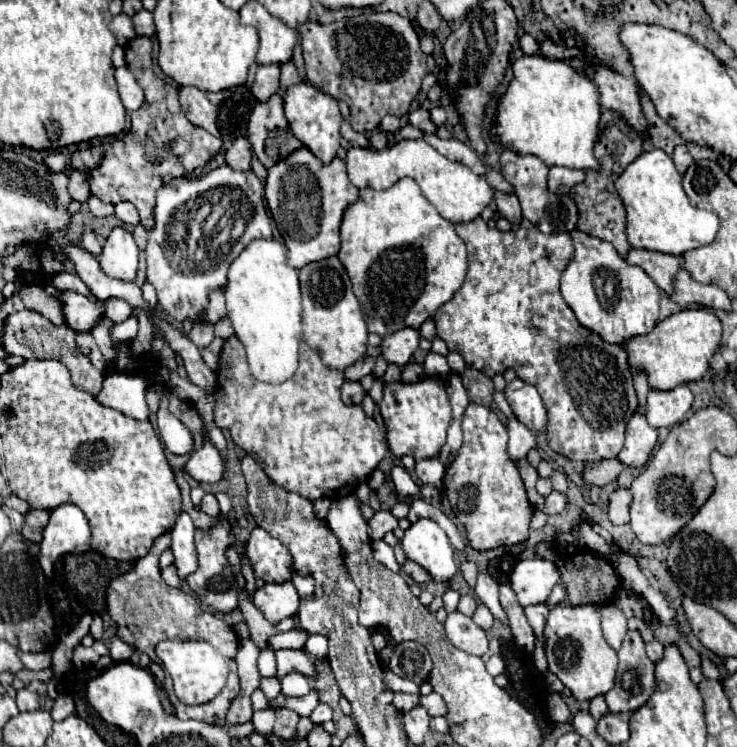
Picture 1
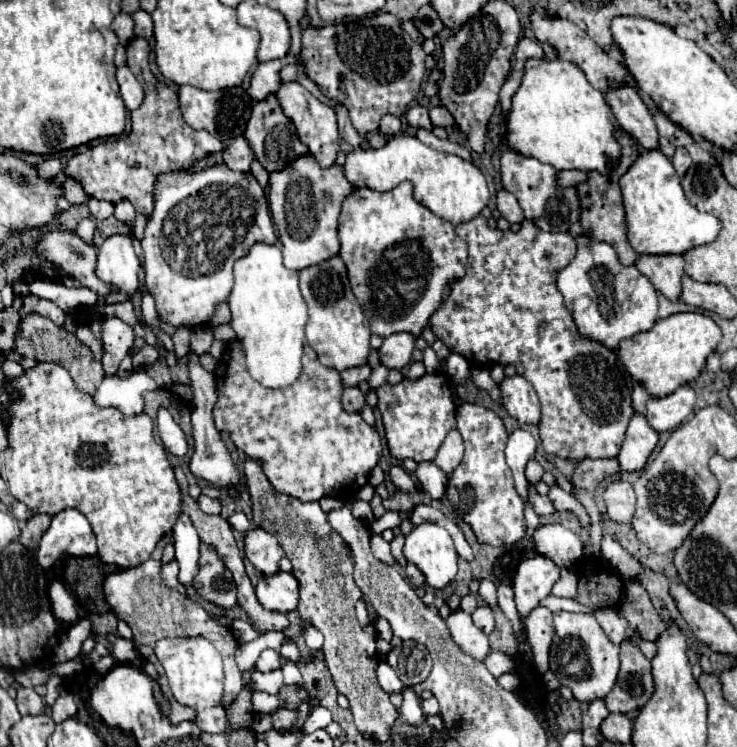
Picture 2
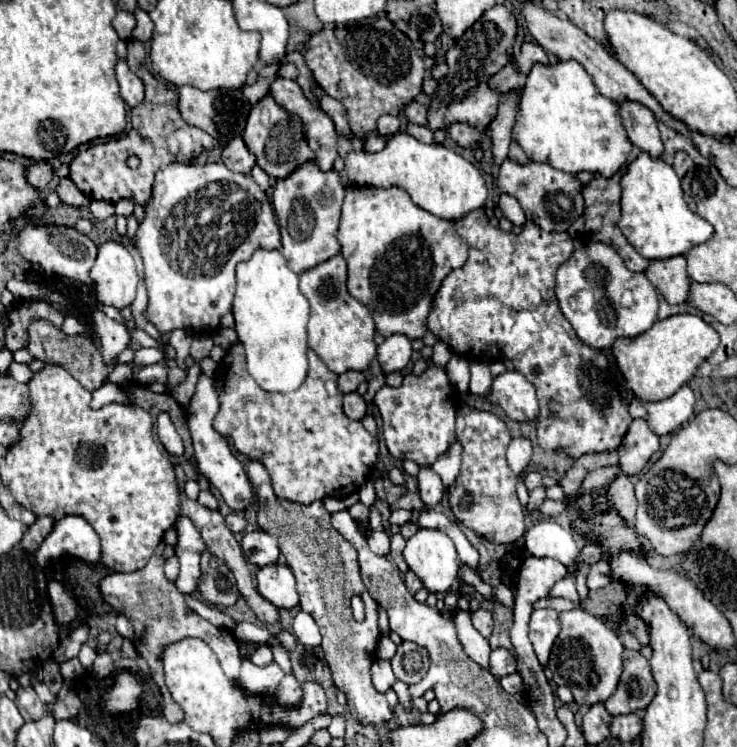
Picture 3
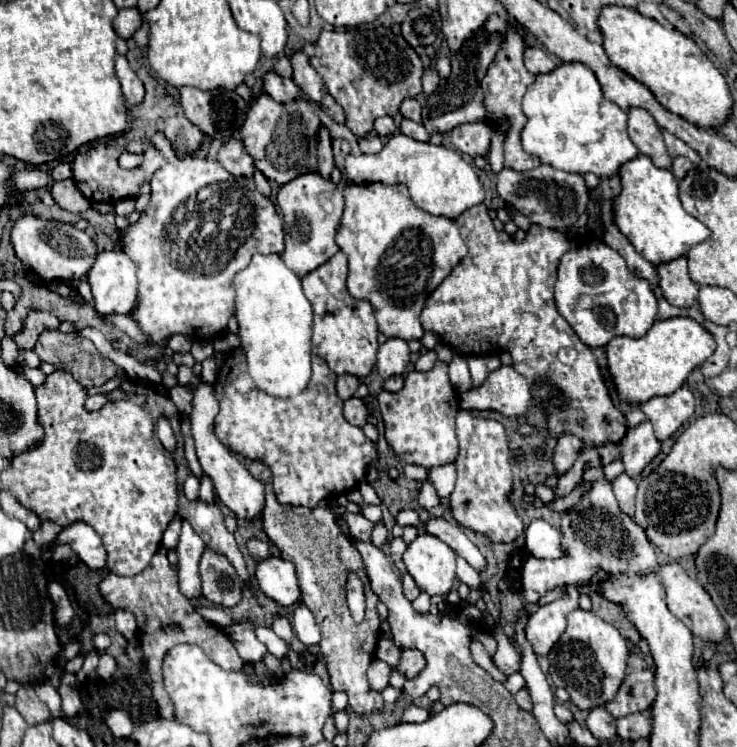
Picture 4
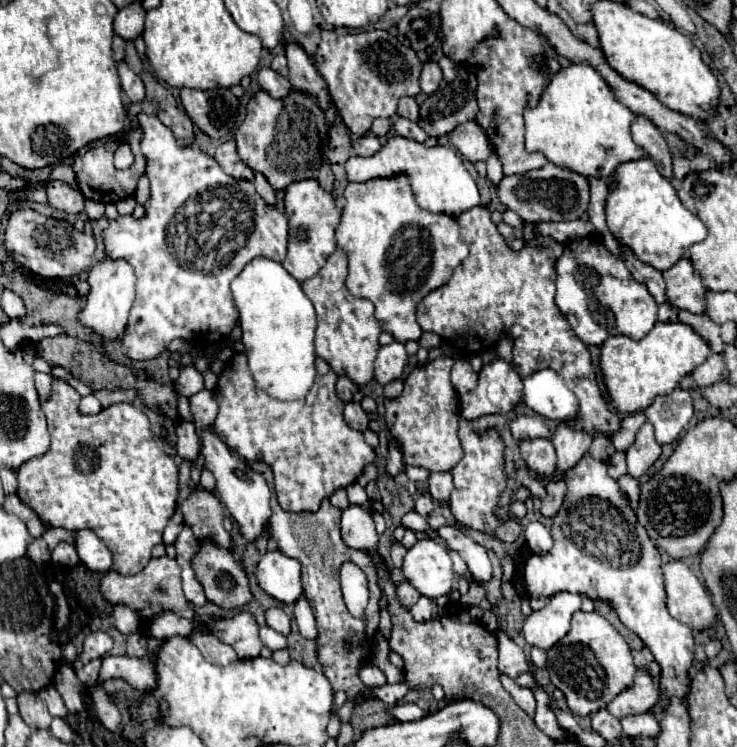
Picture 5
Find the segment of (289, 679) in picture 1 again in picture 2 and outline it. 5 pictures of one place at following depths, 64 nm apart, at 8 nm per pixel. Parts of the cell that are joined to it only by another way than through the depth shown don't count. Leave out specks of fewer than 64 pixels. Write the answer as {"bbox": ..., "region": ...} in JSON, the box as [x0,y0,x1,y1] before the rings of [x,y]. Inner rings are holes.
{"bbox":[282,662,302,686],"region":[[[286,662],[282,666],[282,672],[284,672],[284,684],[286,686],[302,686],[302,674],[292,662]]]}

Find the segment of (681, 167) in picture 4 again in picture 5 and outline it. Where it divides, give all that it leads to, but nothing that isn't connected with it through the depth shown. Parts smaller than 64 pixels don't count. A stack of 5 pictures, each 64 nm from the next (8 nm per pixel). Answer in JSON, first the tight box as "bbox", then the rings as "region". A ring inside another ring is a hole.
{"bbox":[674,156,690,180],"region":[[[676,156],[674,158],[674,178],[682,180],[688,172],[690,172],[690,160],[684,156]]]}

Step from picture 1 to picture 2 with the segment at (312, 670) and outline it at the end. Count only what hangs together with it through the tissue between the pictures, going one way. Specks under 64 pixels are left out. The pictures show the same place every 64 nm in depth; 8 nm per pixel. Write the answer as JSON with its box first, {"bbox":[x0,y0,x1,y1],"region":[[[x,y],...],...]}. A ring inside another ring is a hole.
{"bbox":[280,640,302,662],"region":[[[288,640],[288,642],[280,648],[280,656],[282,656],[282,662],[300,662],[300,660],[302,660],[302,656],[300,656],[294,640]]]}

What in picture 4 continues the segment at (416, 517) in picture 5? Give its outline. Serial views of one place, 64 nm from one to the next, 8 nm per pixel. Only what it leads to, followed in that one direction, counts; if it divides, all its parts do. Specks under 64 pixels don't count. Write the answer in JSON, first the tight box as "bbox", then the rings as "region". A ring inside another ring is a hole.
{"bbox":[396,509,420,526],"region":[[[412,509],[400,510],[396,516],[396,524],[400,526],[416,526],[420,522],[418,513]]]}

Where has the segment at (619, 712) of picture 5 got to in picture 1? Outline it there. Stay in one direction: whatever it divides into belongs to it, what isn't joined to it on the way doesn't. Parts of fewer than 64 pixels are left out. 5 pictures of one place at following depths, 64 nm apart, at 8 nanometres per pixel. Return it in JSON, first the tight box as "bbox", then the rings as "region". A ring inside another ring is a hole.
{"bbox":[606,630,656,712],"region":[[[628,630],[622,648],[618,650],[618,670],[616,670],[616,684],[614,688],[606,694],[606,704],[610,712],[634,712],[642,708],[650,696],[656,690],[656,678],[654,678],[654,662],[646,656],[644,640],[638,630]]]}

